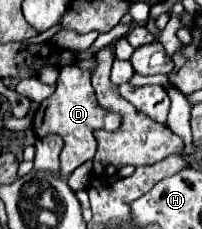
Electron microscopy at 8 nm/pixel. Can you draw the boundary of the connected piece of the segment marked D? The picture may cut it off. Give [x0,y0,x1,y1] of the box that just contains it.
[37,66,121,176]

